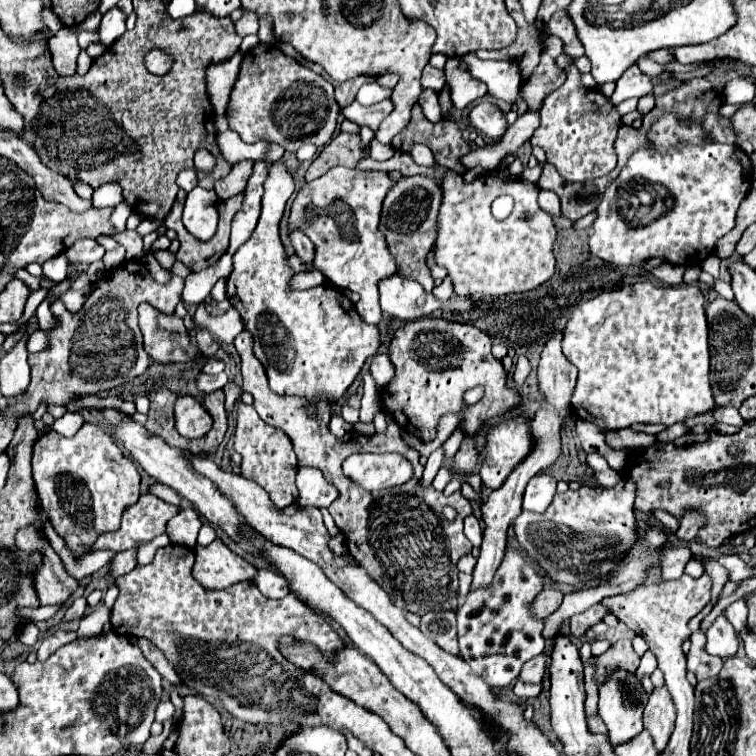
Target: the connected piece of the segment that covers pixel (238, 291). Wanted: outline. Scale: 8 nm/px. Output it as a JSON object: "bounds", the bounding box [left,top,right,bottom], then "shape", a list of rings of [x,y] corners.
{"bounds":[228,163,380,403],"shape":[[[280,163],[270,165],[258,225],[234,255],[234,269],[228,277],[228,299],[242,315],[246,331],[254,337],[254,355],[264,365],[274,393],[298,395],[308,401],[326,395],[330,403],[336,403],[354,383],[364,361],[378,353],[380,329],[364,323],[354,303],[334,287],[318,285],[308,291],[288,289],[294,271],[286,263],[278,223],[292,191],[294,181],[286,167]]]}

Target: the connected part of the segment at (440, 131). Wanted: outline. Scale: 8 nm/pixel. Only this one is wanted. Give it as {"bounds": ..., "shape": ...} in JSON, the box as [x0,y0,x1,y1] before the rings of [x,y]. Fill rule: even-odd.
{"bounds":[392,105,472,173],"shape":[[[414,105],[414,115],[410,123],[398,133],[398,137],[392,141],[398,151],[410,151],[412,143],[424,143],[432,149],[434,159],[438,165],[452,169],[456,173],[466,173],[466,167],[462,165],[462,157],[468,155],[472,149],[464,137],[456,137],[456,125],[450,121],[432,123],[424,117],[422,107]]]}

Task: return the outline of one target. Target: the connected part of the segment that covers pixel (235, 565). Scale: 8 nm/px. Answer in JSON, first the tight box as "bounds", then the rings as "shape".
{"bounds":[192,539,258,589],"shape":[[[214,539],[206,547],[196,545],[194,553],[196,553],[196,561],[194,561],[194,567],[192,567],[192,575],[204,589],[226,589],[226,587],[230,587],[234,583],[254,581],[254,577],[258,575],[256,567],[252,567],[248,561],[244,561],[242,557],[232,553],[220,539]]]}

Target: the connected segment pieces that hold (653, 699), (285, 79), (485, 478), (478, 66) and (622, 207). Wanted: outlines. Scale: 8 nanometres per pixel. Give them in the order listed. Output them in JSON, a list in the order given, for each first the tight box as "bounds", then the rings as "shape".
[{"bounds":[642,687,676,753],"shape":[[[666,687],[654,689],[644,707],[642,721],[644,729],[652,735],[658,753],[662,753],[670,741],[670,735],[674,731],[674,719],[676,719],[676,709],[668,689]]]},{"bounds":[228,43,340,151],"shape":[[[260,43],[242,59],[238,81],[228,103],[228,123],[244,143],[260,139],[278,143],[284,149],[298,151],[304,143],[324,147],[336,133],[340,107],[334,99],[334,87],[328,79],[286,57],[274,45]]]},{"bounds":[480,419,530,489],"shape":[[[506,419],[496,425],[486,443],[486,459],[480,467],[482,485],[498,489],[508,473],[530,453],[530,427],[526,419]]]},{"bounds":[462,55,522,103],"shape":[[[464,55],[462,63],[472,77],[488,85],[490,95],[508,103],[516,103],[522,81],[516,63],[512,65],[512,61],[482,61],[476,55]]]},{"bounds":[590,113,752,267],"shape":[[[666,113],[660,117],[660,121],[654,125],[654,129],[650,131],[650,137],[652,137],[652,143],[654,143],[654,149],[648,151],[648,149],[638,149],[626,163],[626,167],[620,171],[618,179],[614,179],[610,183],[610,187],[606,189],[604,193],[604,199],[602,203],[598,205],[598,217],[590,229],[590,253],[608,261],[608,263],[616,263],[616,265],[636,265],[636,263],[642,263],[642,261],[648,261],[652,257],[662,257],[666,259],[668,263],[672,265],[682,265],[682,267],[688,267],[688,265],[698,265],[702,263],[716,247],[716,241],[726,235],[732,227],[734,227],[734,217],[736,217],[736,211],[742,203],[742,199],[746,197],[750,185],[752,185],[752,163],[750,163],[750,157],[736,145],[722,145],[722,143],[706,143],[706,133],[702,129],[699,123],[684,123],[681,119],[678,119],[674,113]]]}]

